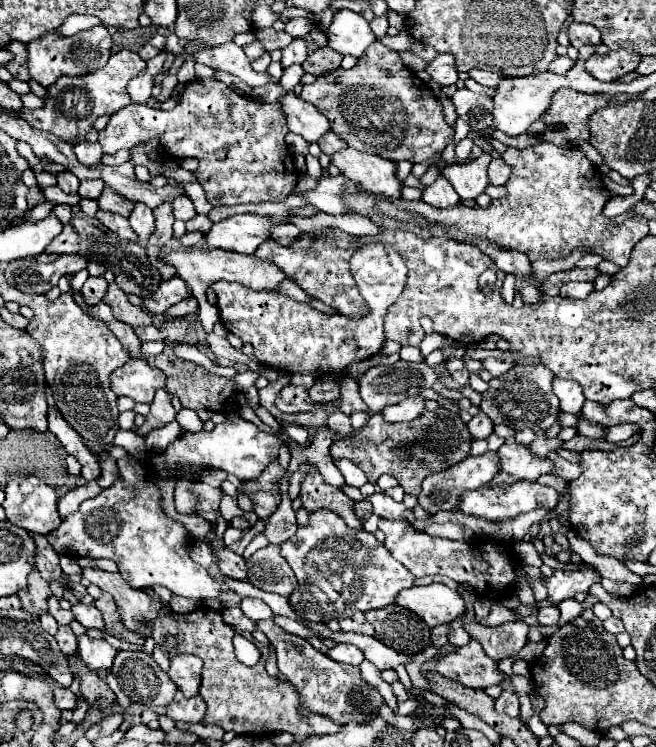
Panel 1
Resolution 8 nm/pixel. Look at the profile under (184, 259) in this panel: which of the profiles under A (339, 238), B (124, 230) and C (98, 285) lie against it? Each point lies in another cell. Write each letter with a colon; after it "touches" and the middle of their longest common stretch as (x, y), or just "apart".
A: touches (274, 264)
B: apart
C: apart

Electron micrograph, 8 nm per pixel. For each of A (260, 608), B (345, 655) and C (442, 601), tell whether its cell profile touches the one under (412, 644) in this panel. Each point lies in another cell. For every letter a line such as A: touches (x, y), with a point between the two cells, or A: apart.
A: apart
B: apart
C: touches (415, 613)

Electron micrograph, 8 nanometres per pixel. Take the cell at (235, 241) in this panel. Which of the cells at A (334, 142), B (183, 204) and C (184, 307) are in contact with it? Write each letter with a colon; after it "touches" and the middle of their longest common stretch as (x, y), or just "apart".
A: apart
B: apart
C: apart

